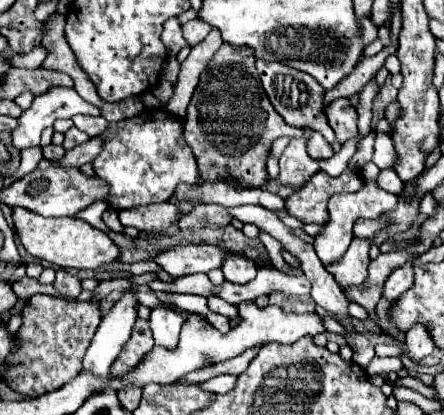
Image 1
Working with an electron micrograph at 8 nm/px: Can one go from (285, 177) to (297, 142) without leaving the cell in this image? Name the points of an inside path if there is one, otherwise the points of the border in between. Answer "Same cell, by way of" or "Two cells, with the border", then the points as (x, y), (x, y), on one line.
Same cell, by way of (299, 160)

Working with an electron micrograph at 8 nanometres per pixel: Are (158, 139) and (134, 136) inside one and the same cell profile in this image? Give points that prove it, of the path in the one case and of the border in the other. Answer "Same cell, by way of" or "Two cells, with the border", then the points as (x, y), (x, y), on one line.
Same cell, by way of (146, 138)

